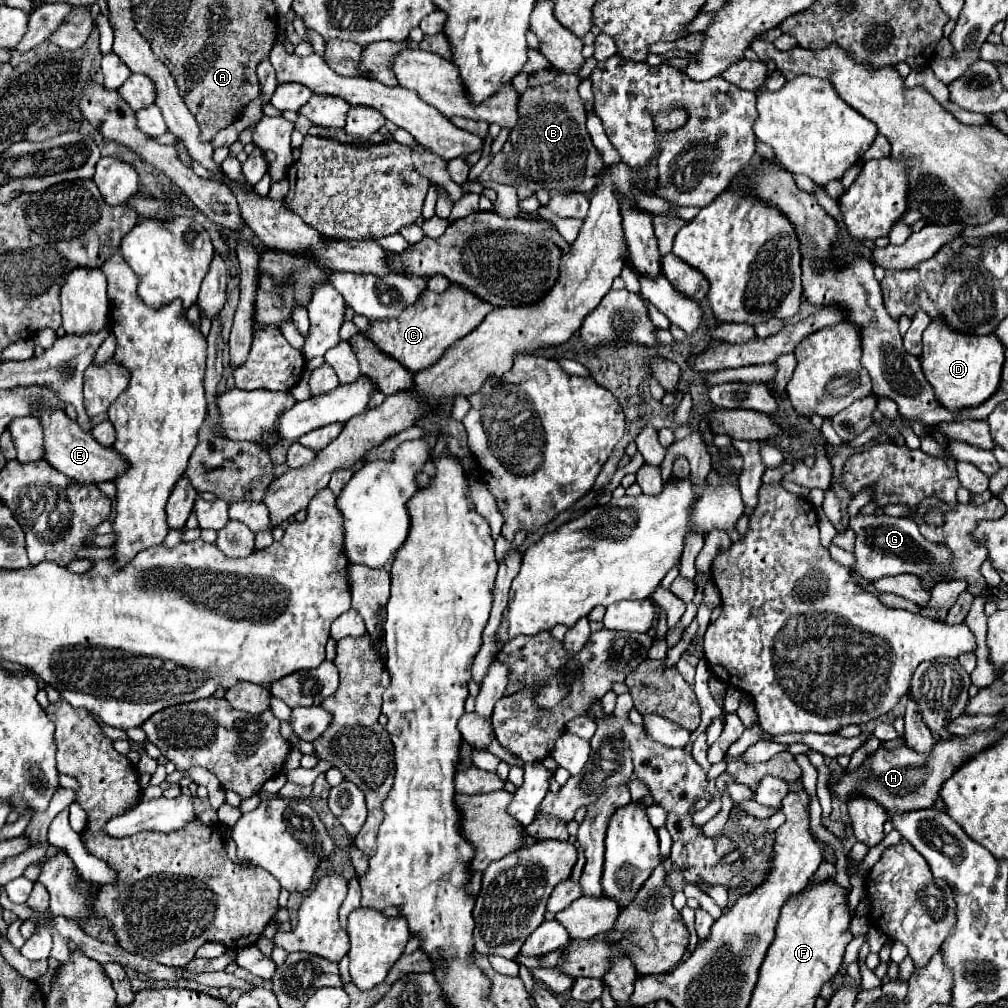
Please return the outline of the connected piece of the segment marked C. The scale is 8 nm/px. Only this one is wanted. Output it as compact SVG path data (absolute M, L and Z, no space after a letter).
M452 284L446 292L436 294L426 290L416 304L410 304L400 312L398 318L388 320L372 320L368 332L364 336L372 340L380 352L392 356L398 360L408 372L416 374L440 360L444 350L452 346L456 340L464 338L472 328L476 328L486 314L492 312L492 306L480 300L478 296L472 296L472 292L466 292L462 286Z

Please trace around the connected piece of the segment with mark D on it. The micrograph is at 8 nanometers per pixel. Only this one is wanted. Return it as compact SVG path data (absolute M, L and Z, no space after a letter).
M940 318L932 320L930 326L924 330L924 352L920 356L920 362L926 380L934 388L936 400L944 408L954 412L964 408L976 408L996 392L1004 364L1004 348L994 334L988 336L960 334L950 330L946 322Z

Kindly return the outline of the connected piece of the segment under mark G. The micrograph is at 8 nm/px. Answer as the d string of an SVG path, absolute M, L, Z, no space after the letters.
M854 514L850 518L850 528L856 534L854 556L856 562L852 570L864 580L876 580L890 574L916 574L926 572L946 572L952 564L952 552L946 546L936 546L922 538L918 524L910 518L890 518L886 514Z

